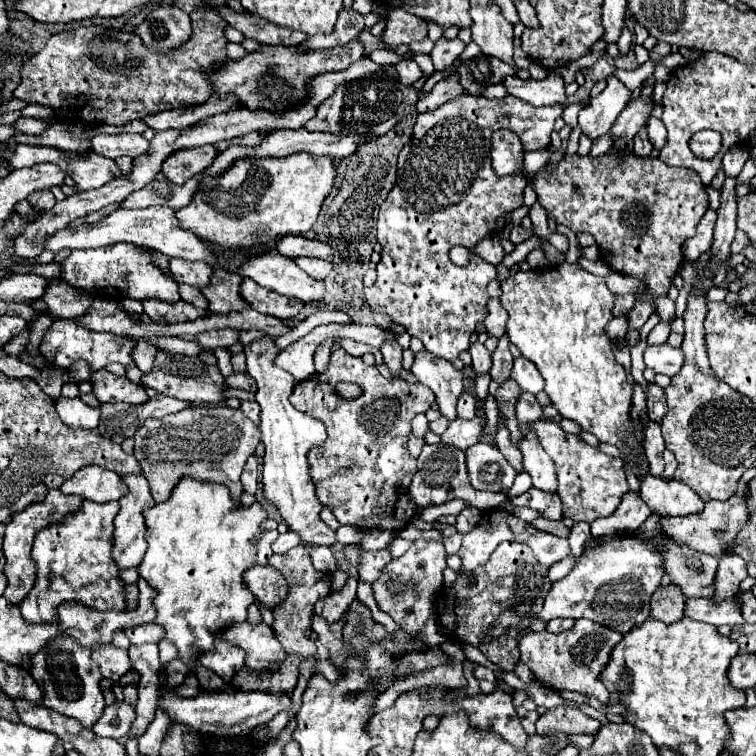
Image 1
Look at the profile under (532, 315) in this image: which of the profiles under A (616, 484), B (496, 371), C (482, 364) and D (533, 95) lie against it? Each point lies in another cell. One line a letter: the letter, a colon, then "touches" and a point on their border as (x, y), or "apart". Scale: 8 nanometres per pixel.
A: touches (623, 464)
B: touches (507, 336)
C: apart
D: apart

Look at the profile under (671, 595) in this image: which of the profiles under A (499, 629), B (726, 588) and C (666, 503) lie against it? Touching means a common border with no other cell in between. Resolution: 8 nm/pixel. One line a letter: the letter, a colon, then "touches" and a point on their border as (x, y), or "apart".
A: touches (650, 600)
B: apart
C: apart

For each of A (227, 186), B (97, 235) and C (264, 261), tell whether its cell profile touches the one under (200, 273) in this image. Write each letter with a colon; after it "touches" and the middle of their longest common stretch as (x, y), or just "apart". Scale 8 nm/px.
A: apart
B: touches (193, 260)
C: apart

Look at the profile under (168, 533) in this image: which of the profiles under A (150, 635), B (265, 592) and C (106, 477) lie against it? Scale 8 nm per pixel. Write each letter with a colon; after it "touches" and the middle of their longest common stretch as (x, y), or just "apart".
A: touches (161, 627)
B: touches (245, 584)
C: apart

